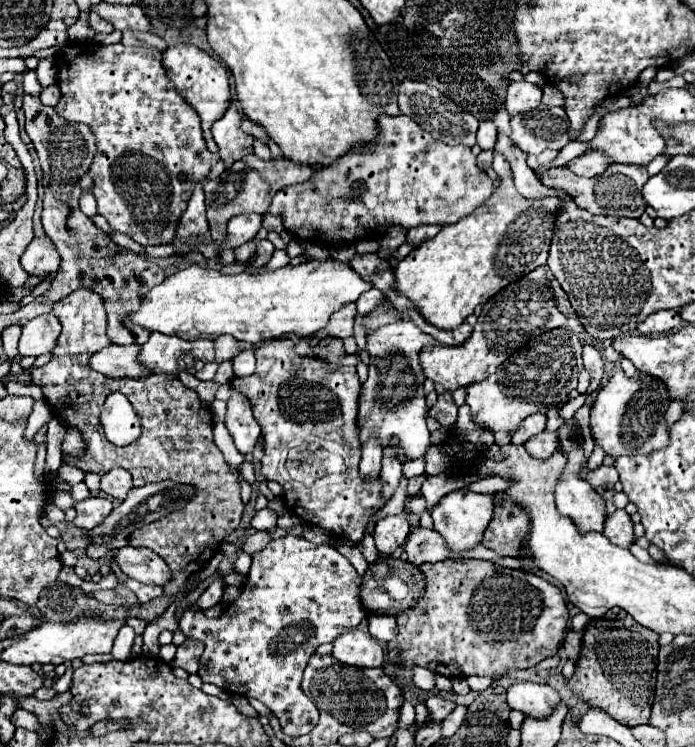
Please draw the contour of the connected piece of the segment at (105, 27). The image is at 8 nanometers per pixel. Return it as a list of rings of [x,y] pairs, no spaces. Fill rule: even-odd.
[[[95,12],[89,16],[89,24],[95,32],[113,32],[115,30],[111,24],[107,24],[107,20],[103,20],[101,16],[95,16]]]

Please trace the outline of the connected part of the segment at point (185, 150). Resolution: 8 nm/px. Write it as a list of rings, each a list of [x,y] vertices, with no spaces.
[[[71,42],[65,50],[55,54],[55,66],[57,86],[61,90],[61,100],[55,106],[55,112],[67,122],[87,124],[97,142],[97,154],[89,168],[97,212],[107,218],[113,230],[135,238],[135,242],[143,246],[171,244],[195,184],[207,180],[219,154],[207,150],[199,116],[167,78],[161,64],[161,52],[141,46],[81,46],[79,42]]]

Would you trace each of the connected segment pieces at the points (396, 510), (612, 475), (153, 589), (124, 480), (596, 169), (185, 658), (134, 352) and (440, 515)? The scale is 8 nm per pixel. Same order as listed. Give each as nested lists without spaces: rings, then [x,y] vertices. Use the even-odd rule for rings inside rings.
[[[405,476],[401,478],[400,484],[390,501],[378,512],[375,523],[386,516],[398,515],[404,511],[404,500],[407,497],[406,487],[408,482],[409,480]]]
[[[601,466],[599,470],[595,470],[595,472],[585,472],[583,474],[583,478],[591,484],[591,486],[613,486],[617,480],[619,480],[619,476],[617,476],[617,470],[613,468],[613,466]]]
[[[127,578],[125,580],[125,586],[131,588],[137,594],[139,602],[143,602],[143,604],[149,602],[149,600],[153,600],[153,598],[159,598],[163,594],[163,588],[161,586],[147,586],[147,584],[141,584],[141,582],[133,580],[133,578]]]
[[[113,468],[109,474],[101,476],[101,490],[111,498],[125,500],[131,488],[131,474],[127,474],[123,468]]]
[[[591,150],[567,164],[567,168],[571,172],[575,172],[579,176],[587,176],[587,178],[603,174],[609,166],[611,166],[611,160],[607,160],[607,156],[603,156],[603,152],[591,152]]]
[[[187,638],[179,648],[177,648],[177,654],[175,658],[171,660],[171,666],[179,666],[183,670],[187,670],[189,674],[195,674],[197,668],[199,668],[199,658],[203,654],[203,648],[205,644],[199,642],[199,640],[193,640],[193,638]]]
[[[109,344],[95,356],[91,356],[89,364],[93,370],[101,372],[107,378],[147,378],[153,372],[147,372],[143,364],[139,364],[139,346],[115,346]]]
[[[465,488],[463,490],[449,492],[433,508],[433,514],[431,516],[433,516],[433,522],[435,522],[435,530],[445,538],[447,546],[453,552],[471,550],[471,548],[475,548],[481,542],[483,530],[491,522],[493,504],[495,504],[493,494],[477,494],[477,492],[471,492],[471,490],[465,490]]]

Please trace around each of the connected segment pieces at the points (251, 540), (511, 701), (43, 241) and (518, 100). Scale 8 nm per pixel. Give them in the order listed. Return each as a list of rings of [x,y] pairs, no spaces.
[[[267,530],[255,532],[255,534],[253,534],[253,536],[249,536],[249,538],[247,538],[247,542],[243,544],[243,552],[247,552],[247,554],[255,554],[255,552],[263,550],[263,548],[269,544],[269,540],[271,540],[271,536],[269,536],[269,532],[267,532]]]
[[[517,682],[507,690],[507,704],[511,710],[519,710],[525,716],[543,718],[555,710],[555,704],[561,704],[563,698],[557,690],[547,684],[535,682]]]
[[[35,236],[33,242],[27,246],[25,254],[21,256],[21,264],[29,276],[41,274],[55,274],[61,264],[61,256],[55,250],[55,244],[49,236]]]
[[[525,80],[509,84],[507,98],[505,98],[505,108],[511,116],[535,110],[539,104],[541,104],[541,88],[539,86],[529,84]]]

